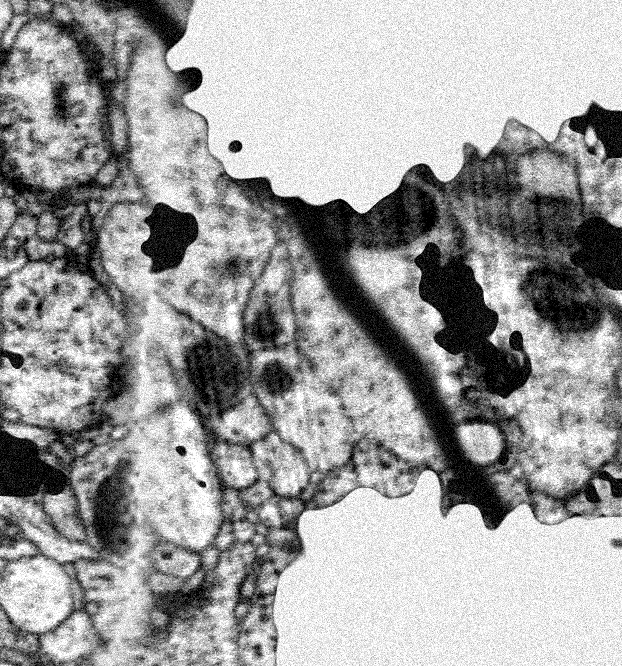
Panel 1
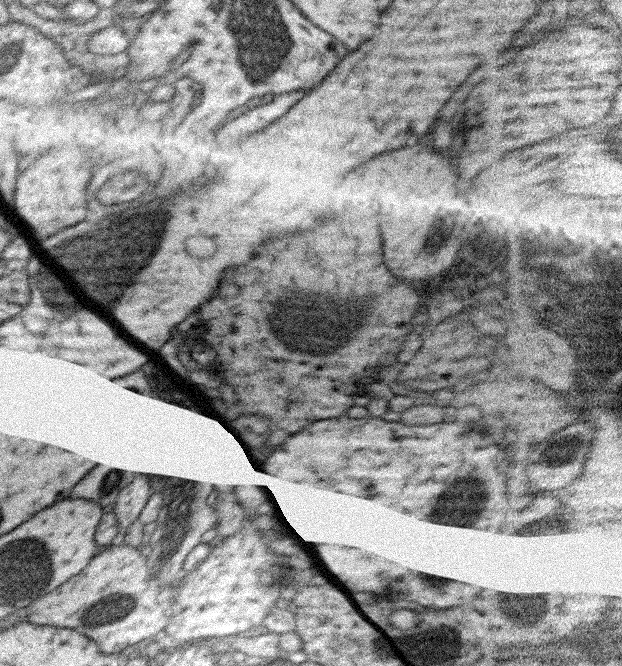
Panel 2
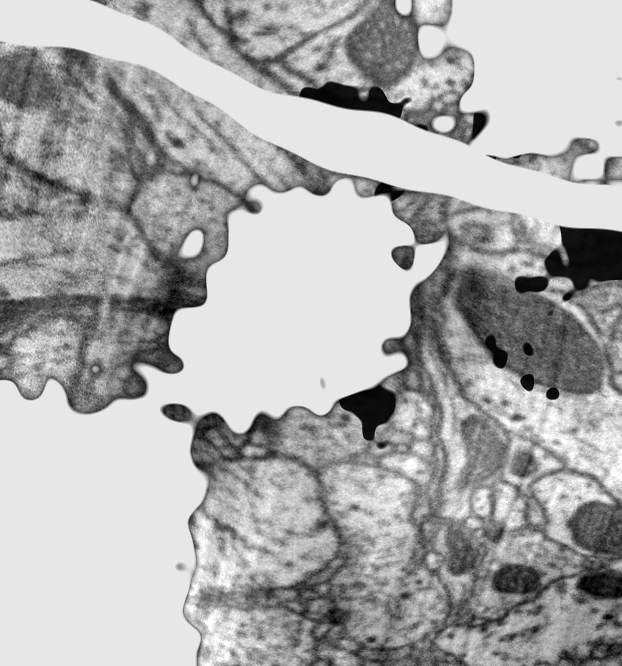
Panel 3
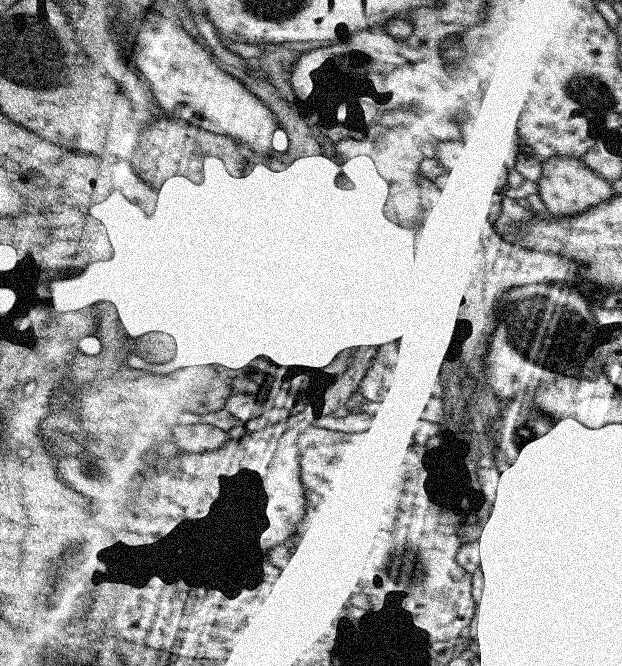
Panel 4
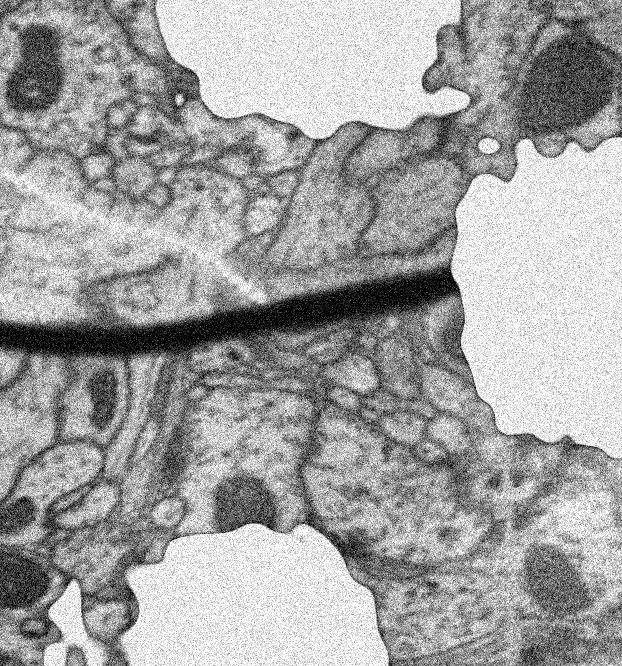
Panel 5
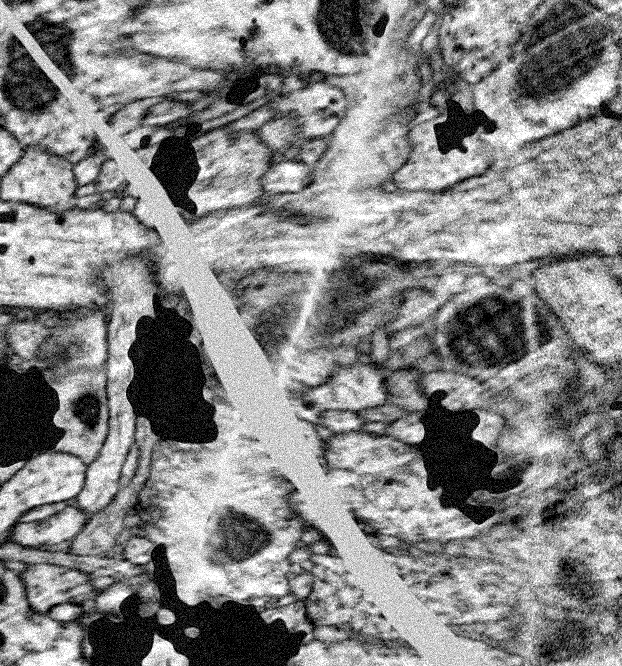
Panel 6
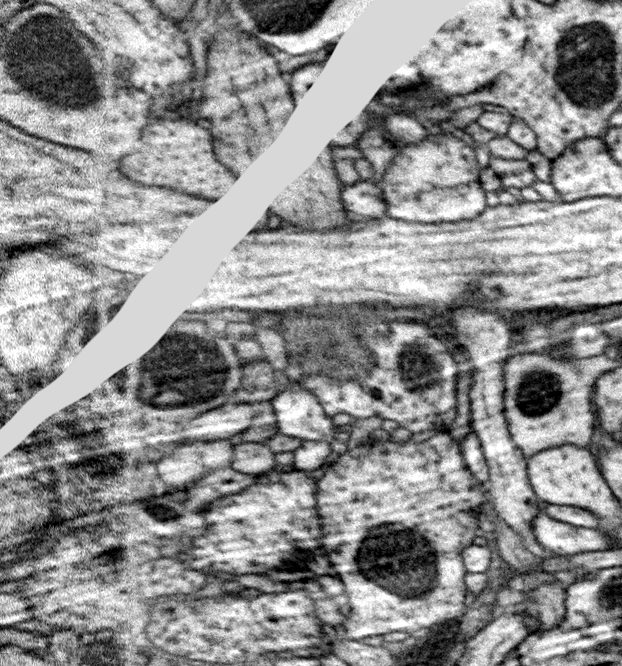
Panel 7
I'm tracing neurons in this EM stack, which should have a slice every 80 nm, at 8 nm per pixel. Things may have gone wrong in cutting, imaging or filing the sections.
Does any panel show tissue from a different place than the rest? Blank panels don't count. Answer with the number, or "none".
1

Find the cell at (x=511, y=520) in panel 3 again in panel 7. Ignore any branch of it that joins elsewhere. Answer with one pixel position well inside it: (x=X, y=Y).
(x=562, y=539)

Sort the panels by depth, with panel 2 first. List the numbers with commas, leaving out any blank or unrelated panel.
2, 3, 4, 5, 6, 7

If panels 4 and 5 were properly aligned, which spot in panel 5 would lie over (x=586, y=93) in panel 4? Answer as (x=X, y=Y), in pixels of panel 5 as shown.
(x=31, y=93)

